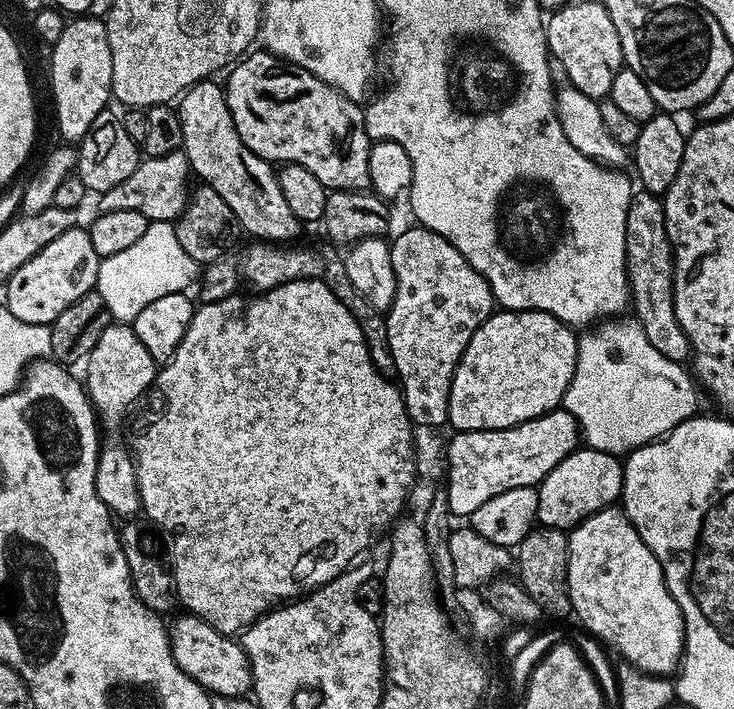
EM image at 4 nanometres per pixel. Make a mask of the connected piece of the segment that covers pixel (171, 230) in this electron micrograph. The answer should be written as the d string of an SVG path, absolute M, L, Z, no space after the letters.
M153 220L149 223L146 234L142 234L134 246L101 259L95 291L100 293L113 321L131 322L138 314L142 314L142 310L146 310L146 306L150 306L150 302L166 298L166 294L184 292L187 284L191 280L193 283L197 276L198 265L190 258L190 254L186 254L186 250L182 250L175 223Z

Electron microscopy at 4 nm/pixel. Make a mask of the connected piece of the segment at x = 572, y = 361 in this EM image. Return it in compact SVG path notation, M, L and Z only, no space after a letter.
M500 310L489 316L484 325L470 338L466 350L462 354L460 364L456 367L460 372L460 380L452 380L460 384L460 388L468 388L472 380L476 380L476 408L464 408L468 400L460 396L460 412L464 412L464 424L461 432L485 432L486 430L502 430L512 428L527 420L533 420L547 412L561 407L566 390L576 373L576 345L578 336L569 325L564 324L557 316L549 312L514 312Z

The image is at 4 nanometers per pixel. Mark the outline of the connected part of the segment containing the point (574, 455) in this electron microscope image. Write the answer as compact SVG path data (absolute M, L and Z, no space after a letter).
M587 446L577 447L565 460L558 462L538 485L537 521L546 528L571 530L587 516L613 507L624 490L624 466L608 452Z

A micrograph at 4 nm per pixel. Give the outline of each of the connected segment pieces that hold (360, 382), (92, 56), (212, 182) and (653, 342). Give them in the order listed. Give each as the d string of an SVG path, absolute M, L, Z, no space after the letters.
M323 279L314 280L295 280L289 284L283 284L277 288L272 288L268 292L252 294L247 300L243 294L235 296L227 296L218 302L210 302L209 304L201 303L199 307L193 311L192 320L188 323L186 334L182 338L182 342L178 346L175 356L163 365L158 372L158 387L164 395L164 413L149 426L144 432L144 437L140 440L140 445L134 448L134 461L136 468L136 484L140 495L140 503L142 512L149 516L162 531L168 535L168 560L170 571L174 581L176 594L181 605L185 604L187 611L191 615L196 616L205 624L210 625L214 630L225 634L240 634L245 629L251 627L257 619L264 613L268 612L273 606L279 605L281 602L291 601L293 598L299 598L307 593L311 593L322 587L326 583L330 583L332 579L338 578L346 572L348 563L359 554L363 548L368 548L372 544L372 539L383 530L387 529L401 515L400 512L404 508L404 499L408 496L408 491L412 488L412 475L417 475L417 453L414 451L414 425L408 411L404 405L404 393L400 391L395 383L390 382L391 379L387 375L376 376L376 372L372 372L372 364L368 364L368 360L364 360L364 356L372 353L373 349L368 344L368 340L364 337L364 332L360 329L357 313L352 312L341 301L336 304L339 298L324 285Z
M81 15L69 19L65 23L61 37L51 45L52 52L52 100L56 103L56 124L60 127L63 138L68 142L79 142L91 130L96 119L105 111L108 100L112 96L112 55L110 54L110 38L108 26L103 19Z
M205 78L199 84L192 85L179 97L178 113L181 120L181 142L184 157L188 159L188 167L201 177L203 183L209 184L218 194L222 194L222 202L230 206L236 215L236 223L250 235L256 236L260 242L292 242L302 228L302 221L296 217L294 210L286 202L280 189L280 182L273 165L254 154L242 142L238 130L234 126L234 118L230 114L228 93L223 87L215 84L215 79Z
M633 191L626 214L626 254L630 304L633 309L636 307L635 319L639 320L650 346L654 346L654 350L666 358L677 362L687 361L690 345L674 312L674 253L666 232L664 201L655 192Z

